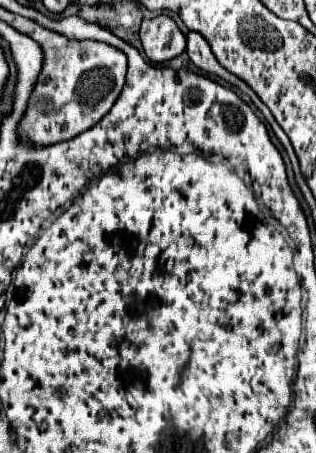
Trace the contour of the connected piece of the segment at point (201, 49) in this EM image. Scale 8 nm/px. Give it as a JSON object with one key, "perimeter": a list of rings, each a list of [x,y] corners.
{"perimeter":[[[188,33],[188,47],[186,47],[186,53],[188,53],[188,57],[190,57],[190,61],[198,67],[198,69],[202,69],[202,71],[206,71],[206,73],[214,73],[214,75],[218,75],[220,79],[224,79],[224,81],[228,81],[230,85],[234,85],[234,87],[238,87],[242,93],[246,93],[250,99],[252,99],[252,103],[262,111],[262,115],[266,117],[266,121],[270,123],[270,127],[272,127],[272,131],[276,133],[276,137],[280,139],[280,143],[282,145],[286,145],[286,143],[290,143],[290,139],[286,137],[286,133],[282,131],[282,127],[276,123],[276,119],[272,117],[272,113],[268,111],[268,107],[258,99],[258,95],[242,81],[242,79],[238,79],[236,75],[232,75],[232,73],[228,73],[218,61],[216,61],[216,57],[214,57],[214,53],[210,51],[210,45],[206,43],[206,39],[200,35],[200,33]]]}

